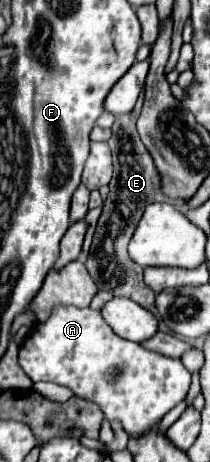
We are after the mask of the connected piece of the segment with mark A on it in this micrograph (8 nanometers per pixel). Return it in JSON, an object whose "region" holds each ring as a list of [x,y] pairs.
{"region":[[[55,307],[45,323],[37,323],[29,339],[19,349],[19,365],[33,381],[51,381],[69,387],[77,397],[93,401],[101,407],[105,421],[119,421],[129,435],[129,439],[141,437],[147,429],[157,425],[167,411],[179,405],[189,391],[191,375],[179,359],[163,357],[145,349],[141,343],[121,339],[93,309],[77,307]]]}

